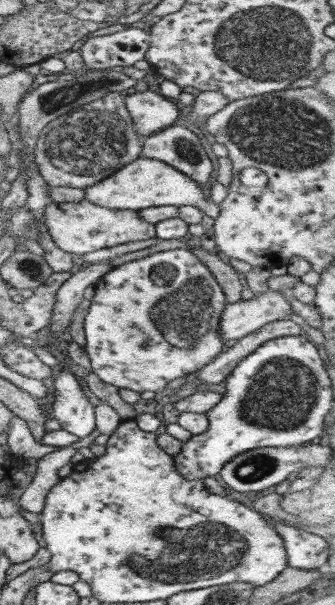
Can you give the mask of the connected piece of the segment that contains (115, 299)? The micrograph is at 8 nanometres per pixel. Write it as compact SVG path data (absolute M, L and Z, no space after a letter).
M189 248L152 253L146 257L115 267L111 272L107 272L101 280L96 282L95 294L89 302L88 313L84 318L84 331L86 334L84 350L89 355L92 372L97 374L103 382L117 386L117 388L128 388L140 393L163 390L171 380L182 379L197 369L201 369L202 366L207 365L211 360L215 360L215 356L221 352L221 349L222 352L226 350L224 346L226 340L222 340L219 332L219 321L222 318L222 312L227 303L226 296L215 277L213 277L213 273L201 263Z

